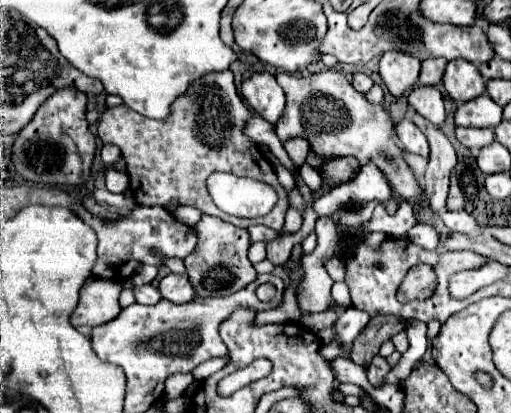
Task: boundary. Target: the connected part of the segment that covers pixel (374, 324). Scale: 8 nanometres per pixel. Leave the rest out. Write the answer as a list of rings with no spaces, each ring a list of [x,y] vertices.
[[[396,315],[388,317],[372,317],[370,323],[362,329],[362,333],[356,337],[350,349],[350,359],[356,365],[366,367],[374,355],[378,355],[380,345],[390,339],[392,335],[400,333],[404,329],[404,319]]]

